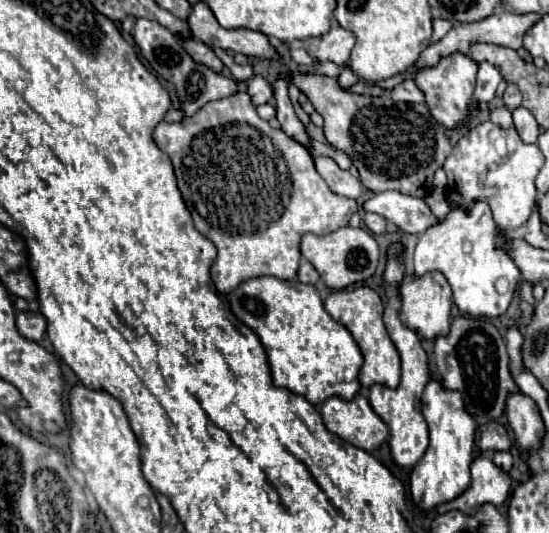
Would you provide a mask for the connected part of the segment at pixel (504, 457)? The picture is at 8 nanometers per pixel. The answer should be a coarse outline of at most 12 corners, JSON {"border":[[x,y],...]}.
{"border":[[495,451],[491,459],[497,467],[511,469],[513,459],[509,451]]}

